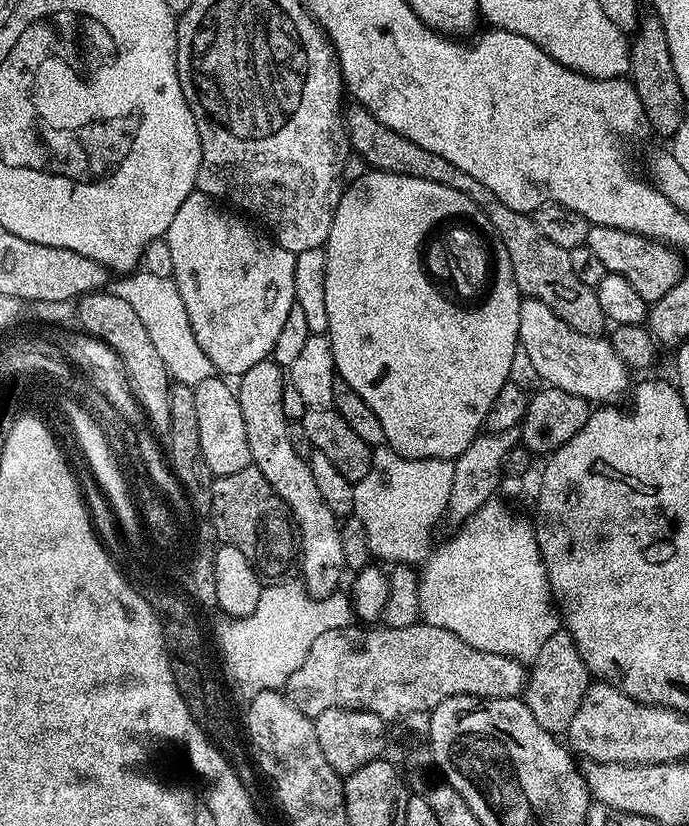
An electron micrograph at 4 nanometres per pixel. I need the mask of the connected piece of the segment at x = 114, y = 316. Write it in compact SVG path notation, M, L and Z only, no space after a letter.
M112 290L90 292L81 296L75 308L80 319L79 327L94 338L109 344L117 352L128 375L131 392L148 416L149 425L157 433L167 433L170 426L170 377L162 358L158 358L158 350L154 350L154 342L150 342L150 334L146 334L146 326L142 326L138 314L134 314L131 306L123 298L118 298Z

